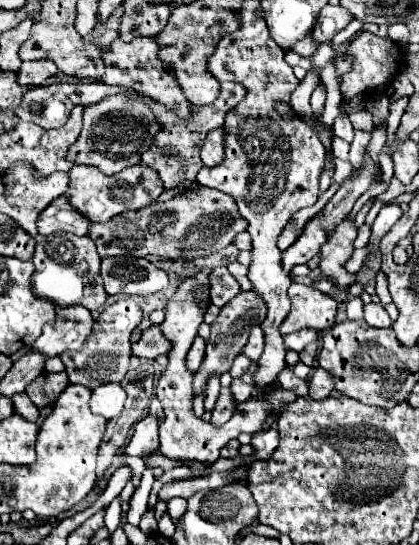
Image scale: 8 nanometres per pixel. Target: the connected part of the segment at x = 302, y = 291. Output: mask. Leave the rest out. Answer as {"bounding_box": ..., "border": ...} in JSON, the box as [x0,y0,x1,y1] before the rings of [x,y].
{"bounding_box":[280,283,336,335],"border":[[[292,283],[288,289],[288,299],[292,301],[292,309],[280,325],[282,335],[288,335],[302,327],[314,327],[316,331],[324,331],[334,325],[336,301],[330,295],[314,287]]]}

